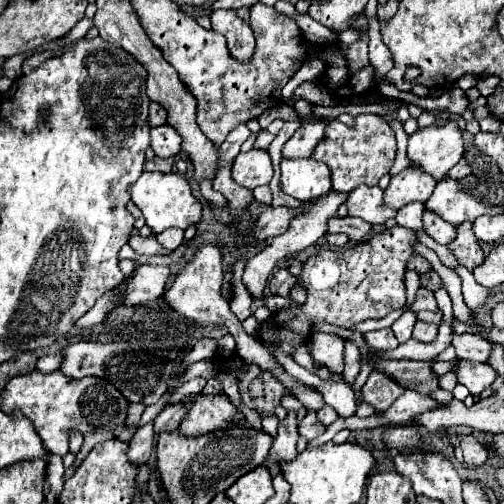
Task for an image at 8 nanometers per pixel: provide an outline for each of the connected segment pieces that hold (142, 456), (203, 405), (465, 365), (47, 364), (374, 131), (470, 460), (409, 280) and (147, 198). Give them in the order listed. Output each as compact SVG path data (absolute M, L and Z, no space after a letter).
M145 424L141 426L135 436L131 438L129 442L129 462L131 464L147 464L149 456L151 456L151 450L153 450L153 444L155 444L155 434L153 434L153 424Z
M187 394L179 404L187 406L187 416L179 424L183 436L203 436L243 422L243 412L227 394Z
M457 362L455 370L459 382L465 384L471 394L481 394L499 376L491 364L483 364L483 362Z
M61 352L43 354L43 356L39 356L39 360L37 360L37 368L39 368L43 374L59 370L59 364L61 364Z
M357 114L355 124L347 126L339 120L331 120L327 126L327 138L319 142L315 154L311 158L325 162L333 174L333 190L351 192L357 186L375 186L381 176L385 176L397 156L395 132L387 124L387 120L379 114Z
M473 434L461 436L459 448L463 450L465 462L467 462L469 466L481 466L481 464L487 460L487 450L477 442L477 438L475 438Z
M407 270L405 274L405 285L408 297L406 306L410 307L410 305L415 301L417 290L421 286L419 274L415 271Z
M143 172L141 178L135 184L129 186L129 194L131 194L131 200L143 212L143 216L147 220L147 226L155 234L163 232L165 228L171 228L171 226L177 226L177 228L185 230L187 226L197 224L199 218L201 218L201 204L199 204L199 200L191 194L189 182L177 172L169 172L169 174Z

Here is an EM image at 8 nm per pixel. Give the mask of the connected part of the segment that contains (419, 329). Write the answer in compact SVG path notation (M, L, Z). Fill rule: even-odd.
M417 322L413 328L413 338L421 342L431 342L437 336L437 326L427 324L427 322Z

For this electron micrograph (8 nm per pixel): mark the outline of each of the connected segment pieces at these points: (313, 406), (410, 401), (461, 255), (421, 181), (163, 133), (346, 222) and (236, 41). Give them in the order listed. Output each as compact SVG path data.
M295 386L295 398L301 400L303 406L309 408L311 412L319 410L319 408L325 404L325 402L323 402L323 396L321 396L319 392L315 392L315 390L307 390L305 386Z
M407 390L407 394L403 394L391 408L386 410L383 416L370 416L367 418L359 418L356 415L347 419L339 417L334 423L327 427L327 430L321 436L315 438L308 444L308 448L313 448L331 441L334 436L343 429L351 431L365 428L376 428L387 425L406 424L410 422L417 414L423 414L427 410L433 410L437 406L441 406L443 402L433 400L427 394L421 394L417 390Z
M463 222L457 228L457 238L449 244L449 250L455 254L457 262L461 266L465 266L469 272L473 272L485 260L485 254L479 246L479 240L473 234L471 222Z
M405 168L401 174L391 178L391 184L385 190L385 204L399 210L407 202L427 202L437 186L437 180L431 174Z
M169 124L151 128L151 148L157 156L161 156L161 158L175 156L181 150L179 146L181 146L181 138Z
M345 216L345 218L331 218L327 222L327 232L333 234L333 232L345 232L351 240L359 242L365 238L365 234L371 230L371 224L363 222L361 218L351 218L351 216Z
M249 8L239 10L215 10L211 12L213 30L227 38L229 52L247 62L255 50L255 36L249 26Z

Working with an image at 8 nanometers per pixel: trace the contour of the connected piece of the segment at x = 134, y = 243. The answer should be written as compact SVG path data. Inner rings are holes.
M135 234L133 238L129 238L129 244L139 254L169 254L169 250L165 250L155 238L143 238Z

